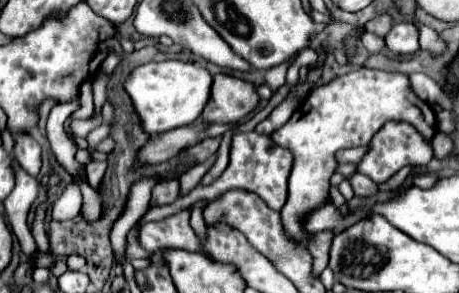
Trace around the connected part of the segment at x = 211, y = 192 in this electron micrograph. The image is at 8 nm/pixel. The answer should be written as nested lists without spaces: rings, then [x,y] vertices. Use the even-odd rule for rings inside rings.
[[[256,131],[234,133],[232,135],[232,147],[230,147],[230,165],[212,185],[208,185],[208,187],[198,185],[192,193],[179,198],[171,204],[150,207],[142,217],[142,222],[162,220],[185,208],[189,208],[196,201],[202,201],[202,199],[208,199],[208,201],[218,199],[228,189],[248,189],[248,191],[260,195],[266,201],[266,205],[270,205],[270,209],[280,211],[282,205],[286,203],[288,175],[290,175],[292,163],[294,163],[292,153],[288,149],[282,149],[280,145],[276,145],[270,135],[262,135],[262,133],[256,133]]]

